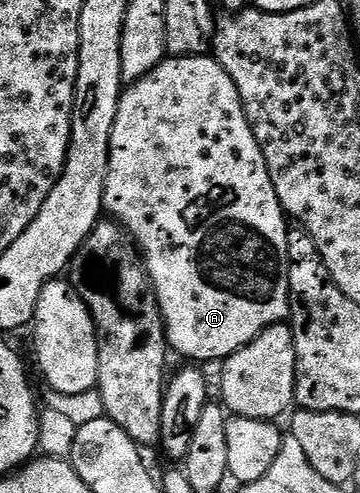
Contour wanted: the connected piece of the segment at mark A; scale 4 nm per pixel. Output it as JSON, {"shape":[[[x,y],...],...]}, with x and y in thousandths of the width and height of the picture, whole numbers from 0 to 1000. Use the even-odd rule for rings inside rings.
{"shape":[[[589,112],[469,116],[431,134],[406,156],[367,166],[339,187],[319,258],[308,266],[289,430],[358,471],[369,491],[389,505],[403,531],[403,548],[414,552],[414,564],[447,625],[447,647],[458,653],[458,690],[469,694],[472,710],[483,718],[494,716],[497,722],[517,724],[517,734],[622,734],[625,726],[708,690],[742,663],[778,659],[806,641],[803,568],[797,566],[803,548],[797,477],[806,458],[792,456],[797,434],[764,396],[764,379],[753,371],[753,355],[742,347],[731,306],[681,237],[664,185],[642,152],[619,144],[600,116]]]}

